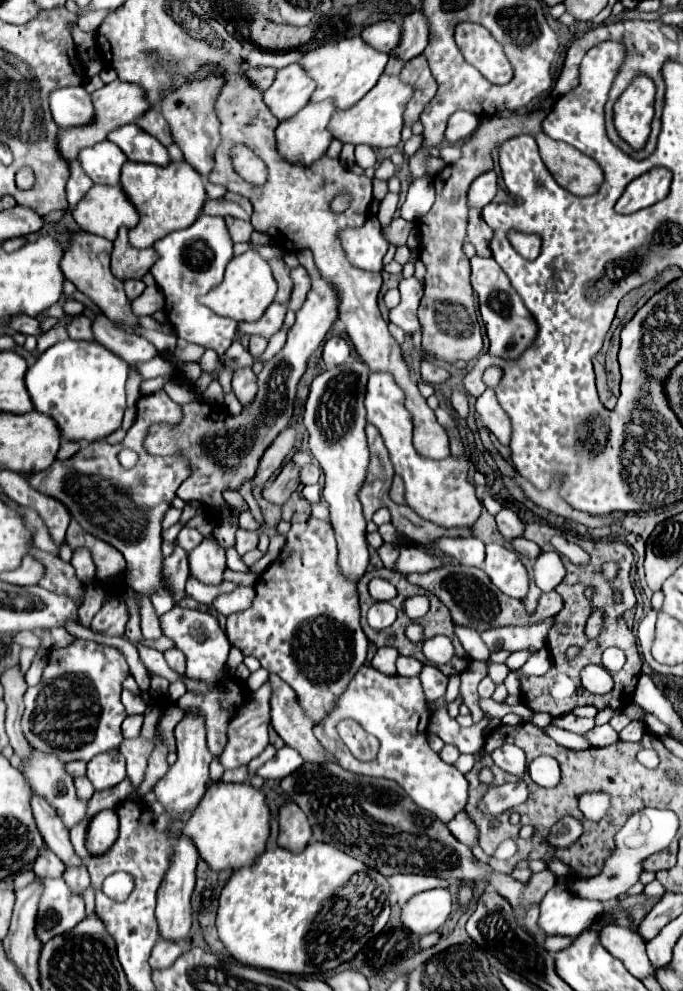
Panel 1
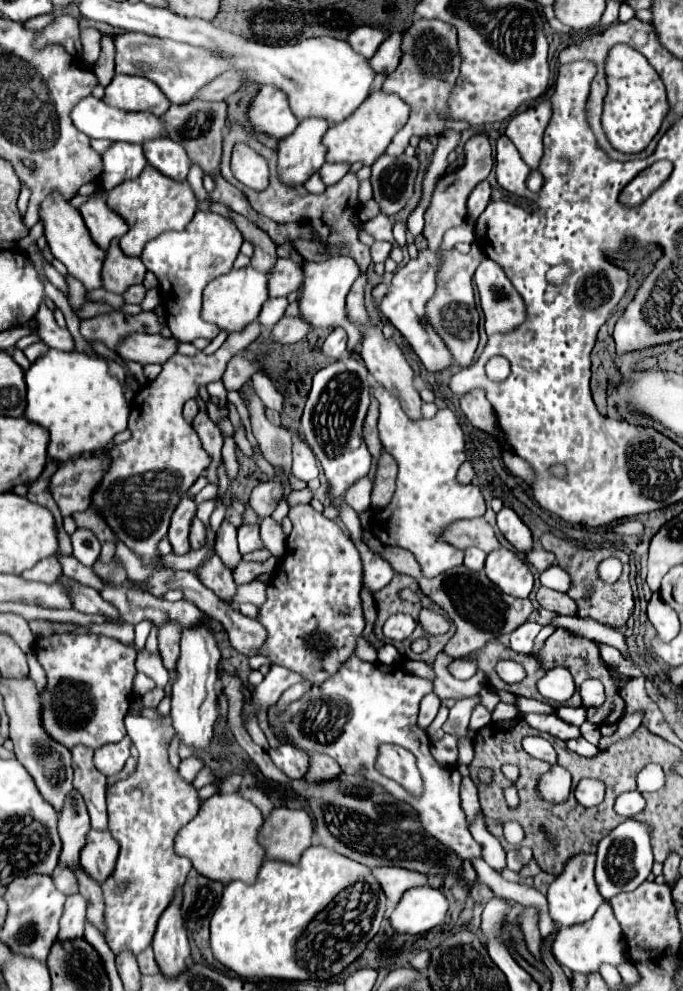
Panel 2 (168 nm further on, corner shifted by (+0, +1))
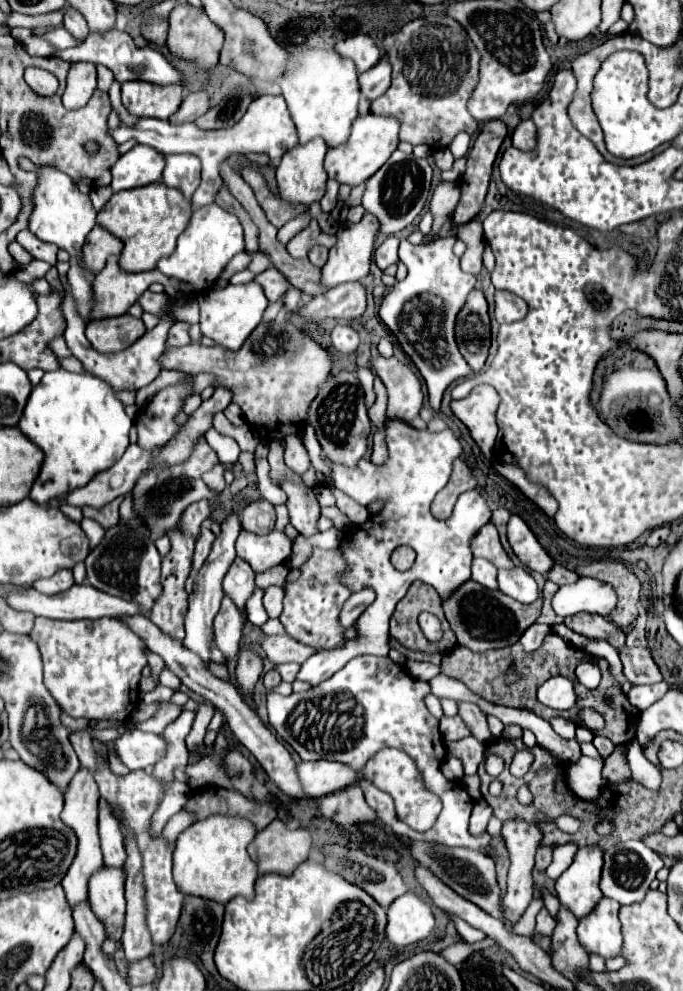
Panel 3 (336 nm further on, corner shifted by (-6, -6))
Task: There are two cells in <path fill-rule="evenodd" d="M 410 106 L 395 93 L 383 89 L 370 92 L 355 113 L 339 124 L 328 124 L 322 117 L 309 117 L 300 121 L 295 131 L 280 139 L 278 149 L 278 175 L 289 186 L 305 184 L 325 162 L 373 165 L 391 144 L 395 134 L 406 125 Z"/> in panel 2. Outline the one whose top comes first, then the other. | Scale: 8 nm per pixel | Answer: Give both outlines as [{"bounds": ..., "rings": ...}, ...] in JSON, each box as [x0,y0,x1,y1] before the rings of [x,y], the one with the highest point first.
[{"bounds":[322,89,410,165],"rings":[[[383,89],[370,92],[355,113],[339,124],[329,124],[322,138],[326,145],[326,162],[373,165],[385,153],[395,134],[406,125],[409,115],[410,106],[399,95]]]},{"bounds":[278,117,329,186],"rings":[[[309,117],[300,121],[295,131],[280,139],[278,149],[278,175],[289,186],[305,184],[326,162],[323,134],[329,124],[322,117]]]}]

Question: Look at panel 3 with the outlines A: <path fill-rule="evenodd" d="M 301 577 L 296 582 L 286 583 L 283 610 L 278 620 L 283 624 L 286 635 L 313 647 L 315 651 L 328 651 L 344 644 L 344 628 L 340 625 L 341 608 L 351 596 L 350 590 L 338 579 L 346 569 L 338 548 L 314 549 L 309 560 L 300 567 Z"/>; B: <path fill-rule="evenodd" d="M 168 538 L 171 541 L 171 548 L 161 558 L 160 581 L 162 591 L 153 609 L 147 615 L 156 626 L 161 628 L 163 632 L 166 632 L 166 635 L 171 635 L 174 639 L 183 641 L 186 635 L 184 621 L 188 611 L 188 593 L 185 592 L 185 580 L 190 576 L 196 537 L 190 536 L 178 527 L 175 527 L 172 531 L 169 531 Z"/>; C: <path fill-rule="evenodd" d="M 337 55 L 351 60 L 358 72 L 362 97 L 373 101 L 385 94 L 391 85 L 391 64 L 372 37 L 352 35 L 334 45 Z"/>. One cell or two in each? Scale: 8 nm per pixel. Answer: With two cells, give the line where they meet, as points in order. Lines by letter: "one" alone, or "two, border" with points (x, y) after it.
A: one
B: one
C: two, border (383, 56), (375, 65), (358, 74)

